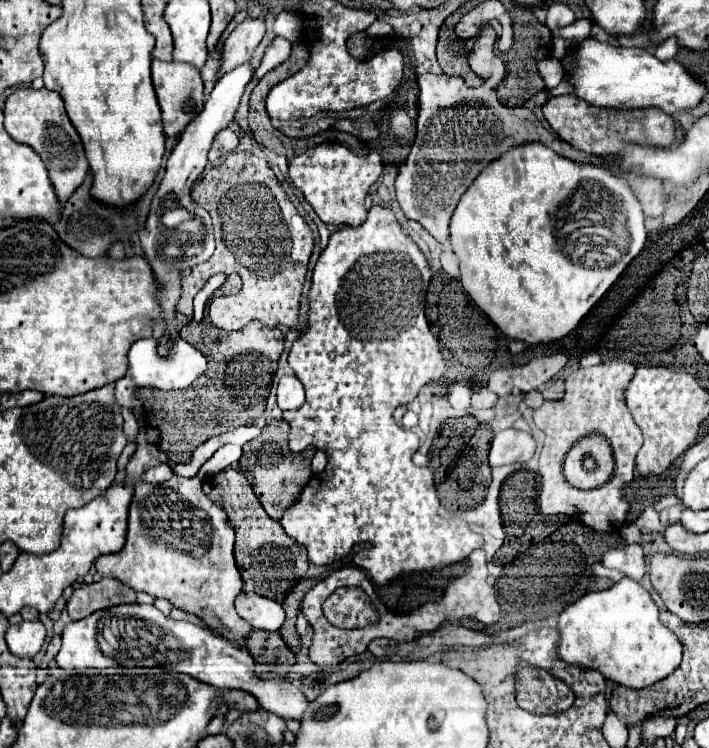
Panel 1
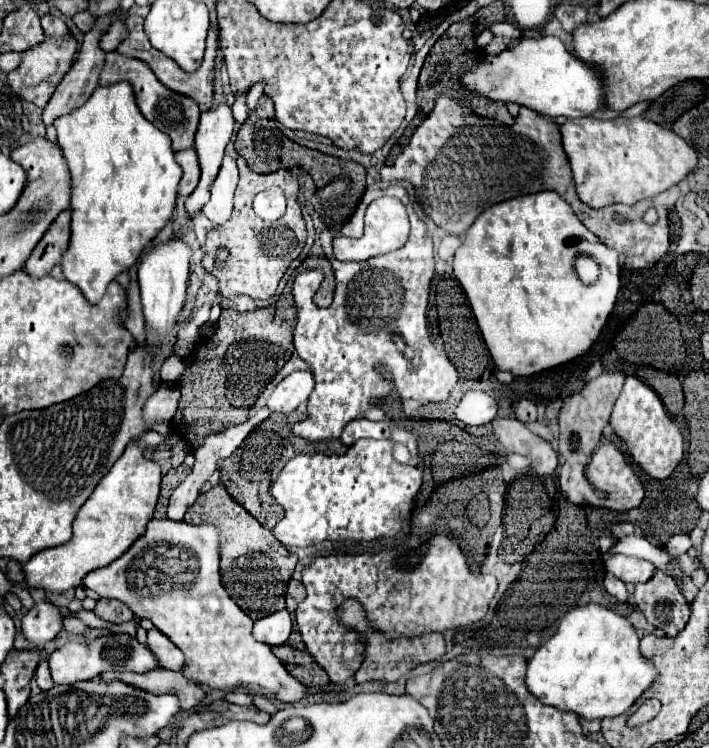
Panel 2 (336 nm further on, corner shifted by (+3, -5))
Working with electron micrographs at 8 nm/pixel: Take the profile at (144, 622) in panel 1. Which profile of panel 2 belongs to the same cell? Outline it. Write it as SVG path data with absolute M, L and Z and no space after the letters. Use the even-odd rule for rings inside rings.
M111 634L111 636L101 636L89 644L81 642L69 642L61 648L57 648L49 656L49 670L53 676L55 684L75 684L79 680L93 680L99 678L101 672L105 670L125 670L125 672L149 672L157 670L155 656L147 646L141 646L137 638L131 638L127 634Z

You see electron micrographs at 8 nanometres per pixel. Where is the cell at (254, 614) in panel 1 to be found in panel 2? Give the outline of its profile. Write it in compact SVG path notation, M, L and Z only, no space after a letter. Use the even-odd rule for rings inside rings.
M279 610L275 614L269 614L255 622L253 636L259 642L265 642L269 646L281 646L287 644L291 634L291 616L287 610Z

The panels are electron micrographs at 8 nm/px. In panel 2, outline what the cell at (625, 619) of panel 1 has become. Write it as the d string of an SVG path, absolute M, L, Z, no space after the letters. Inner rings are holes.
M599 604L571 608L559 630L537 648L527 664L527 690L547 706L575 712L585 720L621 716L653 684L653 662L639 656L639 638L631 622Z

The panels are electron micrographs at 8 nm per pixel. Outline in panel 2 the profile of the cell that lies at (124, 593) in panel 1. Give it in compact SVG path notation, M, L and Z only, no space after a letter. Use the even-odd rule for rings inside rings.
M101 598L97 600L97 606L95 606L95 614L101 616L103 620L109 620L109 622L129 622L133 618L133 612L123 604L123 602L117 602L117 600L107 600L107 598Z

